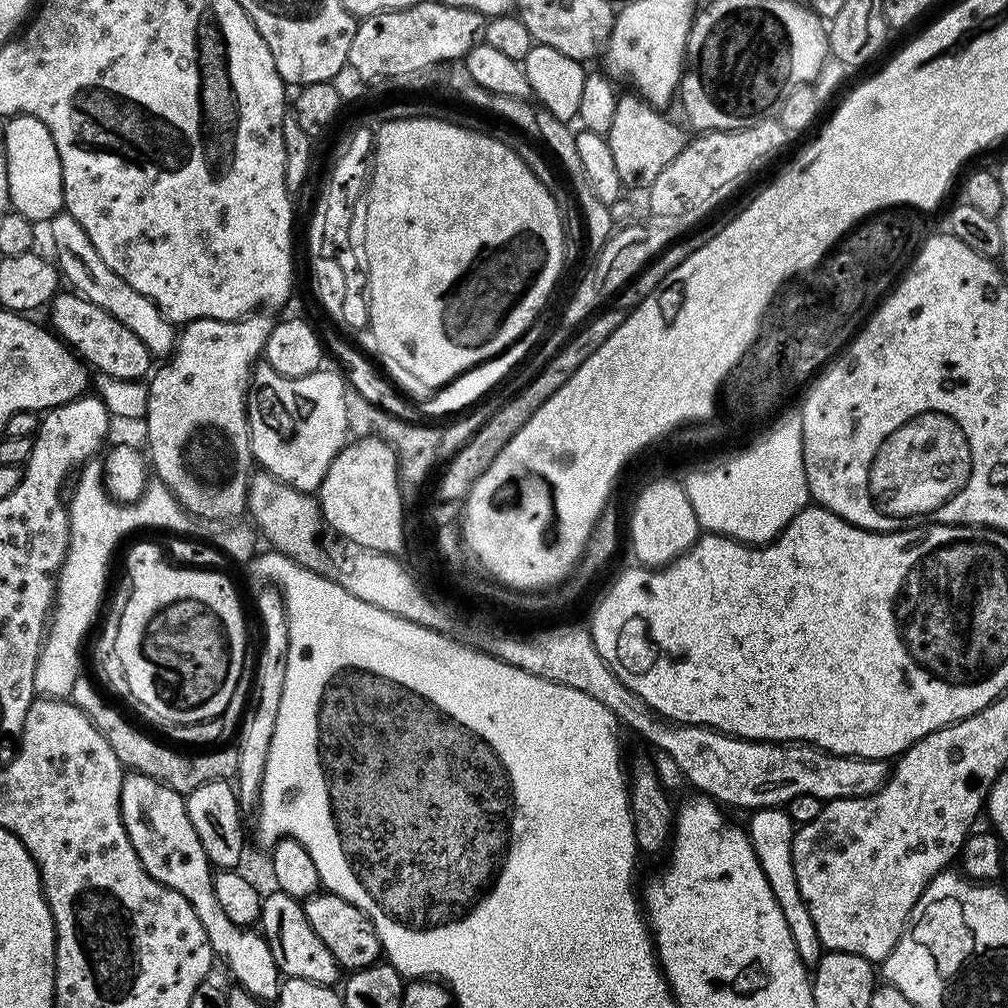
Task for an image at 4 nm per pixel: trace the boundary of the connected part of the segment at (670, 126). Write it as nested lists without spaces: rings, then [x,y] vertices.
[[[635,94],[621,95],[616,102],[614,122],[610,122],[610,130],[606,133],[610,142],[610,151],[614,154],[614,162],[618,169],[618,178],[625,189],[652,187],[654,178],[678,158],[684,149],[686,135],[672,120],[664,117],[663,111],[651,108],[645,100]]]

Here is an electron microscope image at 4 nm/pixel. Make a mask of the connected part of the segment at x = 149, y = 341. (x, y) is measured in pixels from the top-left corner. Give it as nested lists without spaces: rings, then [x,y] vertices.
[[[67,210],[60,211],[50,222],[52,228],[52,244],[56,247],[55,263],[58,271],[65,281],[68,280],[73,289],[85,296],[94,306],[102,306],[110,318],[118,318],[130,334],[135,334],[146,346],[146,350],[153,358],[167,358],[172,355],[172,349],[176,347],[178,339],[177,325],[168,320],[158,310],[156,303],[134,290],[134,286],[126,286],[102,258],[98,258],[98,250],[94,250],[94,242],[90,242],[90,237],[86,235],[86,230],[74,222],[74,218]]]

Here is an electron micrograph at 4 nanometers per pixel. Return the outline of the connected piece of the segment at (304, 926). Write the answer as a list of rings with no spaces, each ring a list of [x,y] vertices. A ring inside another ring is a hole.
[[[272,890],[269,896],[267,893],[263,897],[258,924],[274,954],[274,962],[280,967],[281,973],[285,977],[306,978],[310,982],[329,986],[335,985],[336,979],[338,979],[337,981],[341,979],[340,965],[337,964],[334,954],[330,954],[330,950],[326,950],[322,938],[318,938],[318,934],[314,934],[314,926],[310,926],[301,901],[286,895],[285,892]]]

